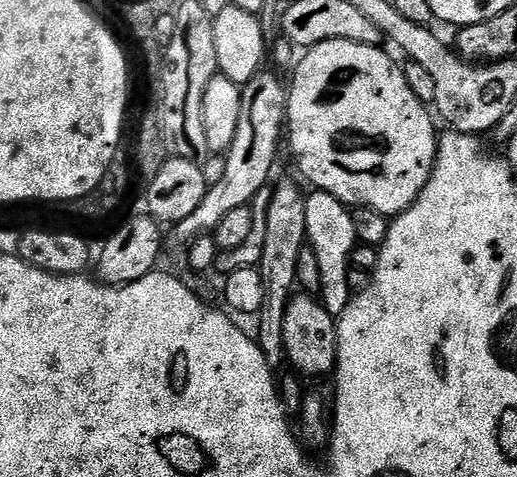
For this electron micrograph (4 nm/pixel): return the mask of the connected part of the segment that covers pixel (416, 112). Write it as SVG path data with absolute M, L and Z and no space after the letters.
M347 40L320 42L316 47L309 49L297 61L292 72L294 81L288 84L285 127L288 129L288 144L290 140L290 148L294 151L295 158L298 159L298 168L315 184L313 187L317 191L332 194L351 209L371 208L384 214L387 218L393 218L399 216L404 210L408 210L424 190L424 186L434 169L434 162L438 159L440 136L439 133L434 133L435 117L432 115L431 109L422 104L420 98L416 98L416 94L412 94L412 89L408 87L406 81L405 71L401 67L397 68L393 58L388 53L381 52L382 50L381 47L372 44L357 44Z

